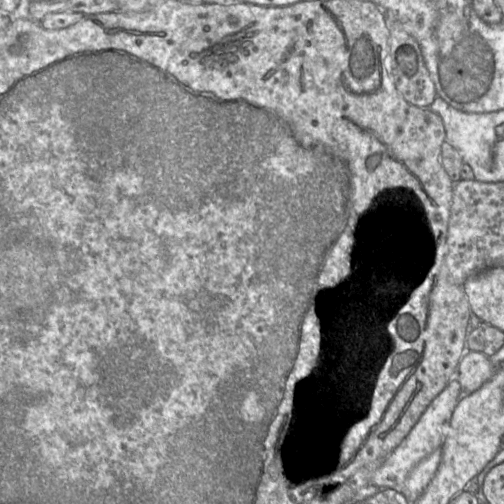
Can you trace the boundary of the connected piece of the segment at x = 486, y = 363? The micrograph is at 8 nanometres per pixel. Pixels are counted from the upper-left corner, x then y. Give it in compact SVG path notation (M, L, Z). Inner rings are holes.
M467 350L456 372L464 393L472 393L489 381L497 371L490 358L481 352Z

